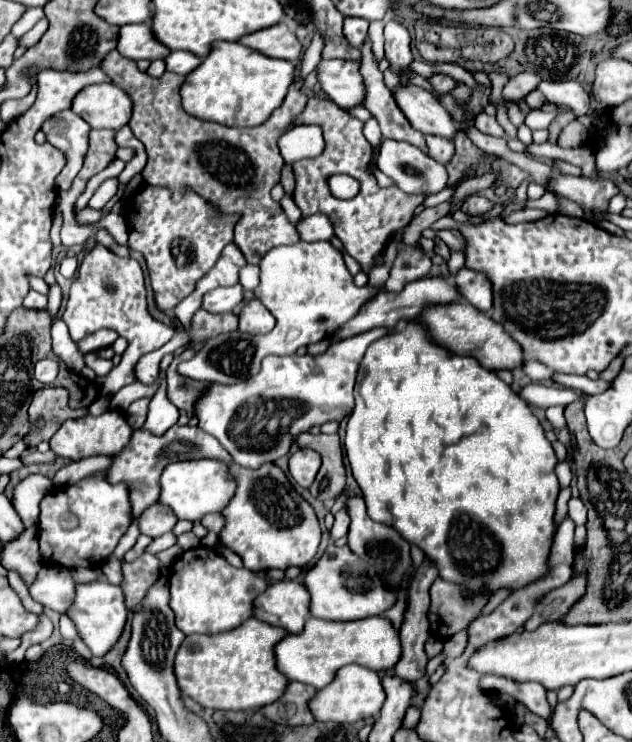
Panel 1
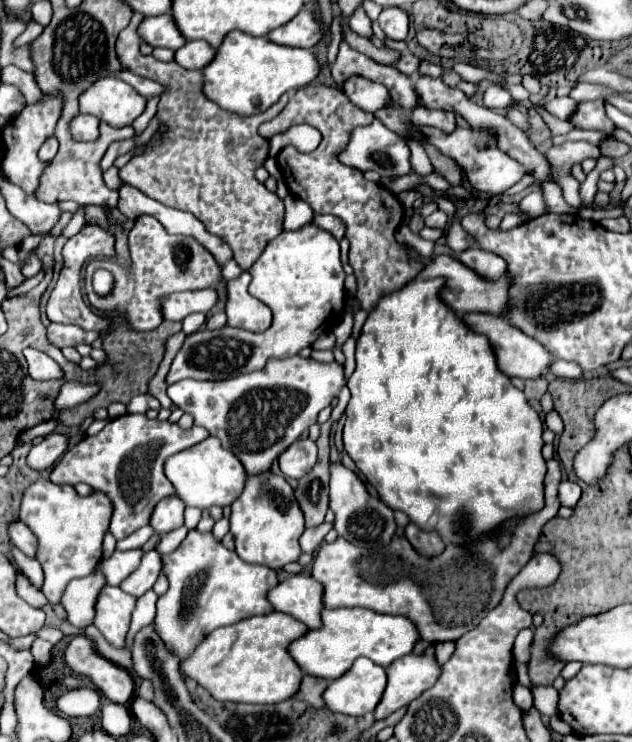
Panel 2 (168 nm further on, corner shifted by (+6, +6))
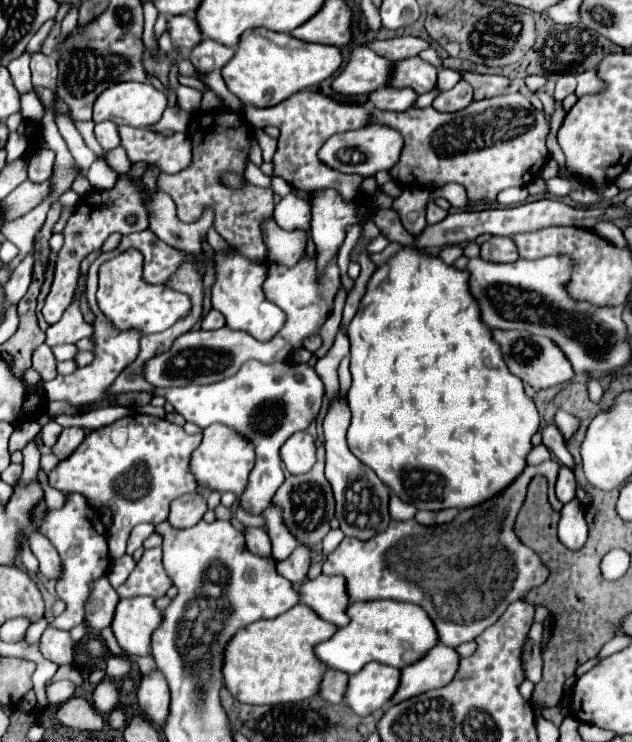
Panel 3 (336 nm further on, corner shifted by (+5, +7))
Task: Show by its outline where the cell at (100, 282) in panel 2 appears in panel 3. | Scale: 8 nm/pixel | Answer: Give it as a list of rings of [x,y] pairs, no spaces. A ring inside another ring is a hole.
[[[127,249],[117,257],[105,261],[99,269],[99,291],[97,305],[103,315],[119,329],[135,329],[141,335],[161,333],[169,329],[177,319],[181,319],[189,309],[191,301],[185,293],[173,291],[165,285],[151,285],[143,279],[143,255],[135,249]]]

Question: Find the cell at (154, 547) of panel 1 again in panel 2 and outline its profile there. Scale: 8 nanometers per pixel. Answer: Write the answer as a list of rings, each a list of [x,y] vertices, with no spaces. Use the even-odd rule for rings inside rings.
[[[134,548],[134,550],[126,550],[126,552],[120,552],[116,550],[110,558],[104,558],[98,566],[96,566],[96,572],[100,572],[104,578],[106,578],[106,584],[110,586],[120,586],[120,582],[138,568],[140,564],[140,558],[142,558],[142,548]]]

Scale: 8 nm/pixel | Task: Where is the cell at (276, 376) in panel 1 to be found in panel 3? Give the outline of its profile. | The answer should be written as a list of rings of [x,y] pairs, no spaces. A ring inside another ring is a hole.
[[[253,359],[243,363],[237,375],[227,377],[219,383],[153,391],[153,395],[163,395],[175,407],[175,411],[185,417],[185,421],[195,423],[203,429],[211,423],[223,423],[245,435],[255,445],[257,461],[249,475],[247,491],[243,491],[243,495],[239,497],[239,507],[249,515],[261,515],[271,505],[275,491],[285,479],[279,449],[293,433],[307,429],[309,423],[317,417],[323,403],[323,393],[323,381],[307,363],[265,365]]]

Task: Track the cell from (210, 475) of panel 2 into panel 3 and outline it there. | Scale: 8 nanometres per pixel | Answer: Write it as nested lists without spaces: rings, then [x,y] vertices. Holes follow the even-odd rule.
[[[211,425],[203,431],[203,443],[195,449],[191,457],[191,471],[197,477],[199,485],[207,485],[209,489],[217,489],[221,493],[233,491],[237,497],[243,493],[249,473],[255,465],[255,447],[251,447],[249,439],[243,439],[237,435],[237,431],[231,431],[227,425]]]

